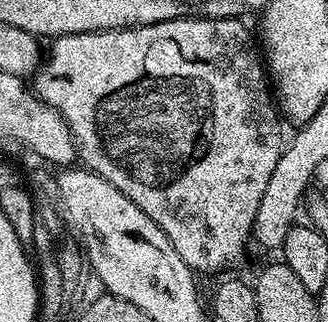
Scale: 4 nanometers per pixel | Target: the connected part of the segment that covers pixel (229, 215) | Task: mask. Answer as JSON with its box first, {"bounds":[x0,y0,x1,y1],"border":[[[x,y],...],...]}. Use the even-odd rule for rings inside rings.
{"bounds":[32,19,296,274],"border":[[[186,19],[156,22],[139,28],[117,28],[111,32],[85,32],[57,37],[51,43],[54,45],[48,48],[48,59],[37,72],[33,73],[32,88],[44,103],[61,114],[70,127],[81,163],[100,178],[112,182],[116,190],[120,190],[128,199],[136,202],[136,206],[140,206],[140,210],[144,210],[144,214],[148,214],[148,218],[152,218],[152,222],[156,222],[156,226],[164,230],[176,254],[184,258],[186,265],[193,268],[195,273],[202,274],[218,272],[221,268],[236,263],[245,254],[246,243],[249,245],[252,240],[254,219],[256,212],[260,210],[260,198],[264,198],[268,178],[272,178],[276,162],[280,162],[284,150],[288,150],[288,146],[293,142],[296,128],[282,115],[268,83],[268,72],[264,67],[259,45],[255,37],[254,40],[250,37],[250,32],[242,25],[241,19]]]}

